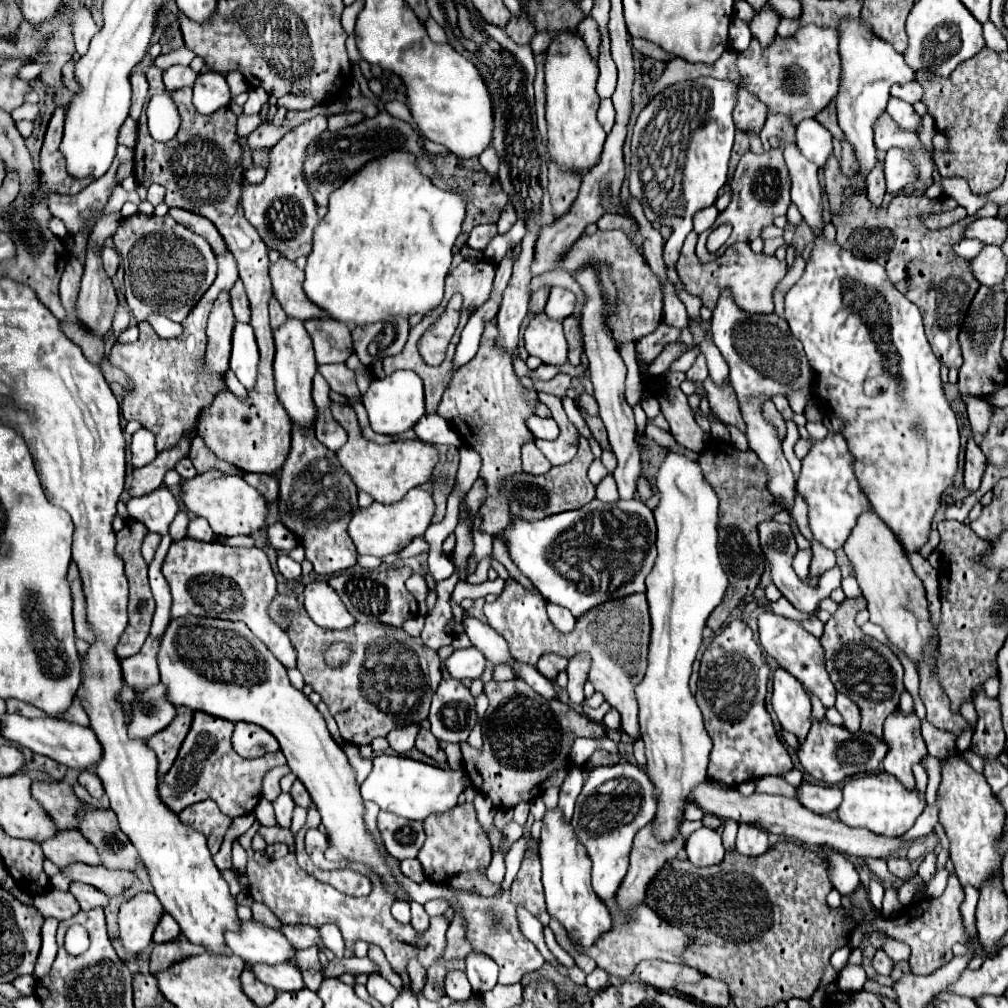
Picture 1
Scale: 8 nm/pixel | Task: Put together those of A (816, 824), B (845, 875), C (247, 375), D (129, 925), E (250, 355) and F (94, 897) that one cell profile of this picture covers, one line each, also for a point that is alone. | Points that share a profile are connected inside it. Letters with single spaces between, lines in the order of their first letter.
A
B
C E
D
F

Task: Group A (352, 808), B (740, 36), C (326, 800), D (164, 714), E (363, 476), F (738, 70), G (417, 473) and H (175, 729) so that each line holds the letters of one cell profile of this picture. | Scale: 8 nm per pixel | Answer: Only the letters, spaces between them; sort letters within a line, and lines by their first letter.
A C
B
D
E G
F
H

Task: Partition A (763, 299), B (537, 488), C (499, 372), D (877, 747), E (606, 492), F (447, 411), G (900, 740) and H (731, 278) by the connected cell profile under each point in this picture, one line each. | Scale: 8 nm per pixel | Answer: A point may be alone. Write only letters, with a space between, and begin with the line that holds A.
A H
B
C F
D
E
G

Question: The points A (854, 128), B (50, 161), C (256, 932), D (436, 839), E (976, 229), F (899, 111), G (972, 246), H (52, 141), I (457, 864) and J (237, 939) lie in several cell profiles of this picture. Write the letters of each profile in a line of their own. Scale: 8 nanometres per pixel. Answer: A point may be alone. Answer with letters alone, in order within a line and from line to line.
A
B H
C J
D I
E
F
G

